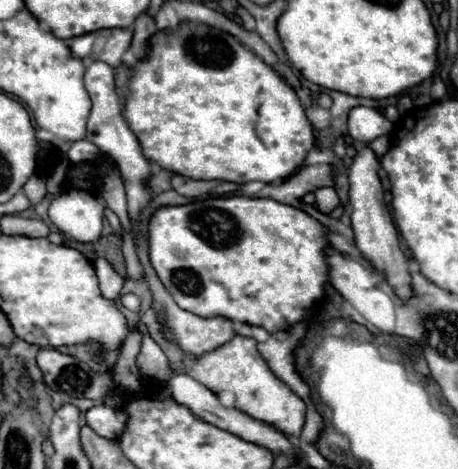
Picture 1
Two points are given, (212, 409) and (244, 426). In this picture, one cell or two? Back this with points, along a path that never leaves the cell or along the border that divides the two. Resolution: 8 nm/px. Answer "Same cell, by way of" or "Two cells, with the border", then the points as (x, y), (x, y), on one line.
Same cell, by way of (235, 421)

